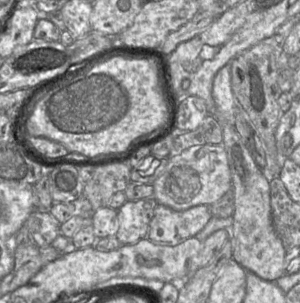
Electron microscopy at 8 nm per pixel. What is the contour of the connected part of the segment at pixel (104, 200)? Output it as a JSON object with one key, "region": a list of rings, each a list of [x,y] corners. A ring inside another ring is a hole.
{"region":[[[113,163],[96,167],[92,178],[85,183],[83,195],[93,211],[109,207],[111,197],[123,192],[131,183],[131,167],[128,163]]]}

